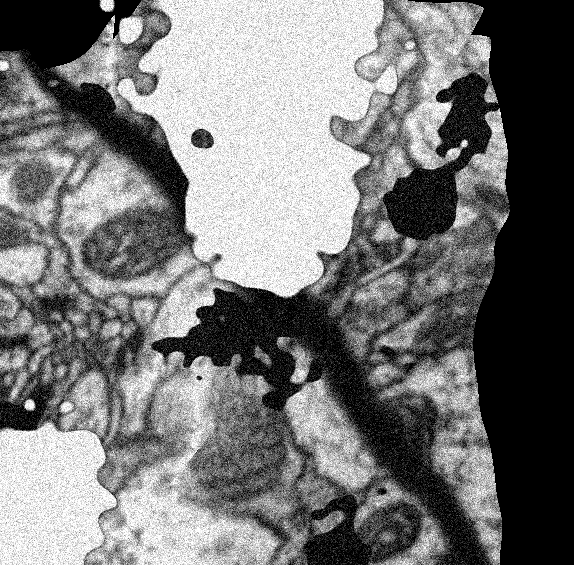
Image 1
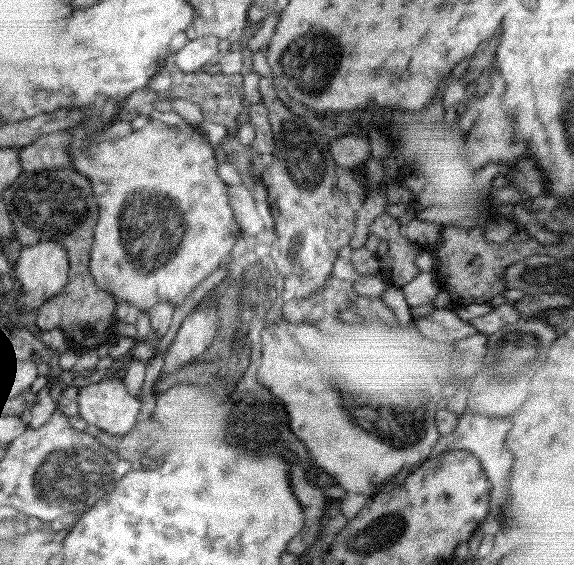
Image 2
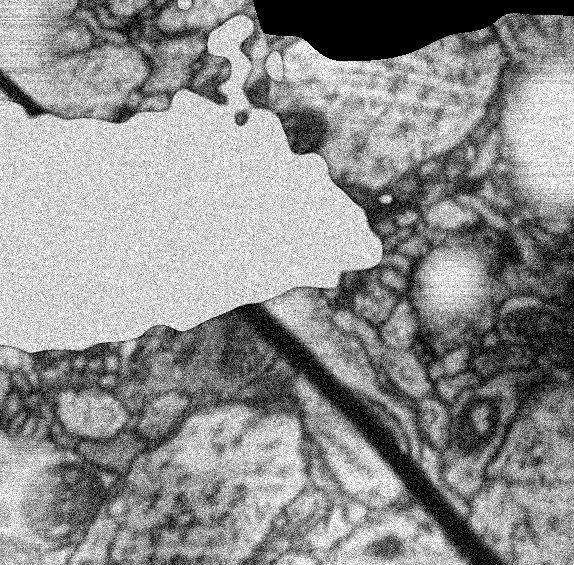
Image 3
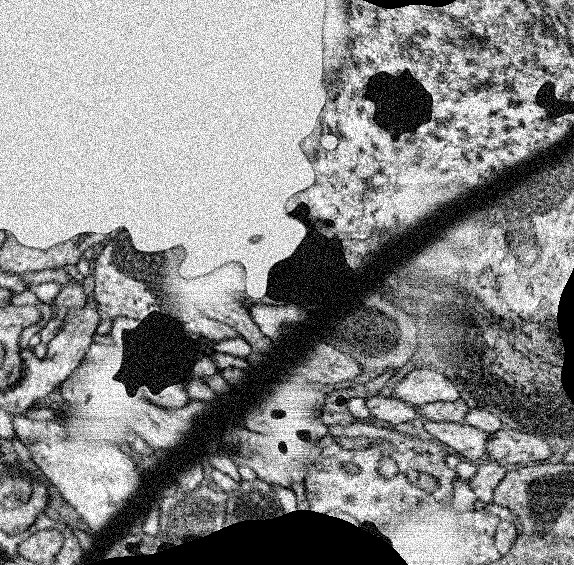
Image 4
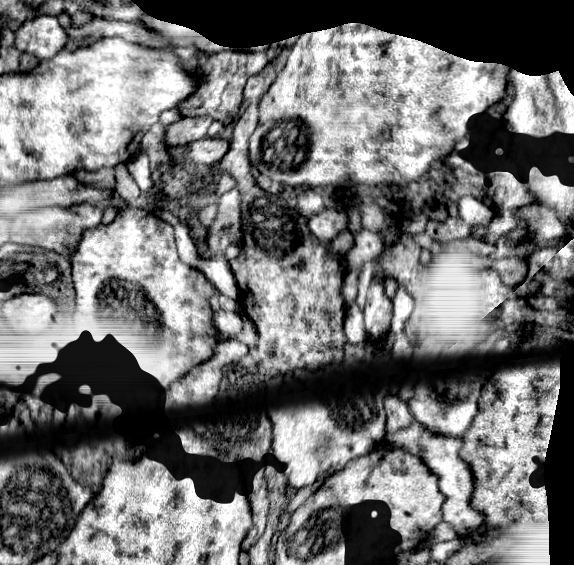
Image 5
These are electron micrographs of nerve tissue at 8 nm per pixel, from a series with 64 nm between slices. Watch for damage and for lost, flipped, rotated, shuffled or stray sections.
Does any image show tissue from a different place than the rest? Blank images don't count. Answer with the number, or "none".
4

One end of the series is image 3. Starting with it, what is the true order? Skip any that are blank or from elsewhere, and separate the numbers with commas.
3, 2, 5, 1

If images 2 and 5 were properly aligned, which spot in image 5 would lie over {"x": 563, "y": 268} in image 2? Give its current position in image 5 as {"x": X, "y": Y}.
{"x": 540, "y": 337}

